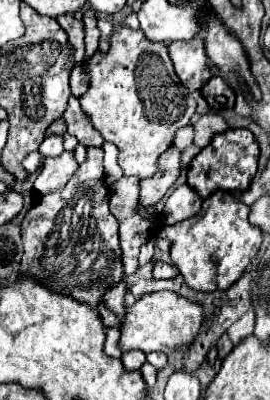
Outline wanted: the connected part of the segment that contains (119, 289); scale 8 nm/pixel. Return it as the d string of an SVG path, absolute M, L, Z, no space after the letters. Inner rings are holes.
M119 281L119 283L113 285L111 289L107 289L105 295L103 295L103 303L105 303L115 315L119 315L119 317L123 315L123 309L125 309L125 301L123 301L125 291L127 291L125 281Z

